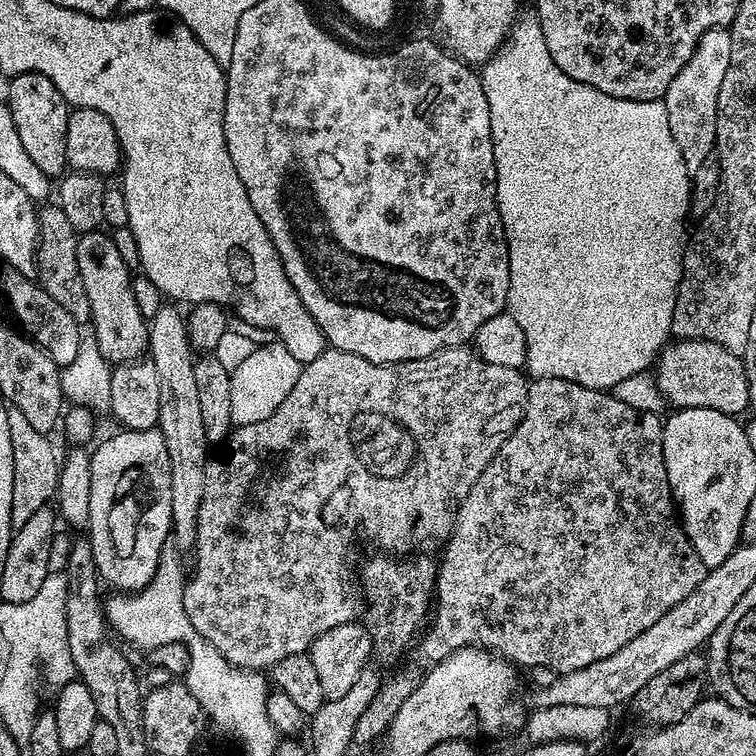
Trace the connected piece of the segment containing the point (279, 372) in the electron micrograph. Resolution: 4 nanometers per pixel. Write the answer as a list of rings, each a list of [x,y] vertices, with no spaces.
[[[279,342],[261,344],[251,349],[252,353],[237,368],[231,369],[230,375],[230,414],[233,425],[262,422],[262,418],[270,418],[278,406],[286,399],[286,394],[294,390],[294,382],[298,382],[298,374],[302,365],[286,346]]]

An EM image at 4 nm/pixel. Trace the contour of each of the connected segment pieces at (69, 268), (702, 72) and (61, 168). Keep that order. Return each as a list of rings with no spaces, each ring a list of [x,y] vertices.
[[[48,202],[39,209],[38,215],[39,242],[36,243],[35,279],[40,287],[70,313],[70,318],[81,326],[91,321],[90,300],[86,298],[86,286],[82,286],[82,274],[78,274],[78,233],[70,222],[66,222],[66,214],[62,214],[59,203]]]
[[[727,27],[711,28],[698,38],[694,54],[678,70],[674,82],[666,90],[663,102],[670,118],[670,134],[682,150],[689,173],[698,170],[707,156],[713,155],[716,146],[716,115],[718,114],[718,90],[722,90],[722,78],[730,66],[730,31]]]
[[[23,72],[7,81],[8,97],[6,103],[10,110],[10,118],[14,118],[14,130],[18,130],[18,139],[26,154],[34,161],[34,166],[42,170],[50,178],[60,178],[68,168],[66,158],[66,126],[70,106],[62,94],[58,94],[58,86],[46,78],[46,74]]]

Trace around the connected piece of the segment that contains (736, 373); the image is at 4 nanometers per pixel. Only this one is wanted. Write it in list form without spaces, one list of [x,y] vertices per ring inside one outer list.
[[[677,339],[665,344],[654,361],[654,375],[658,390],[673,409],[705,408],[739,417],[740,411],[748,408],[743,359],[714,342]]]

